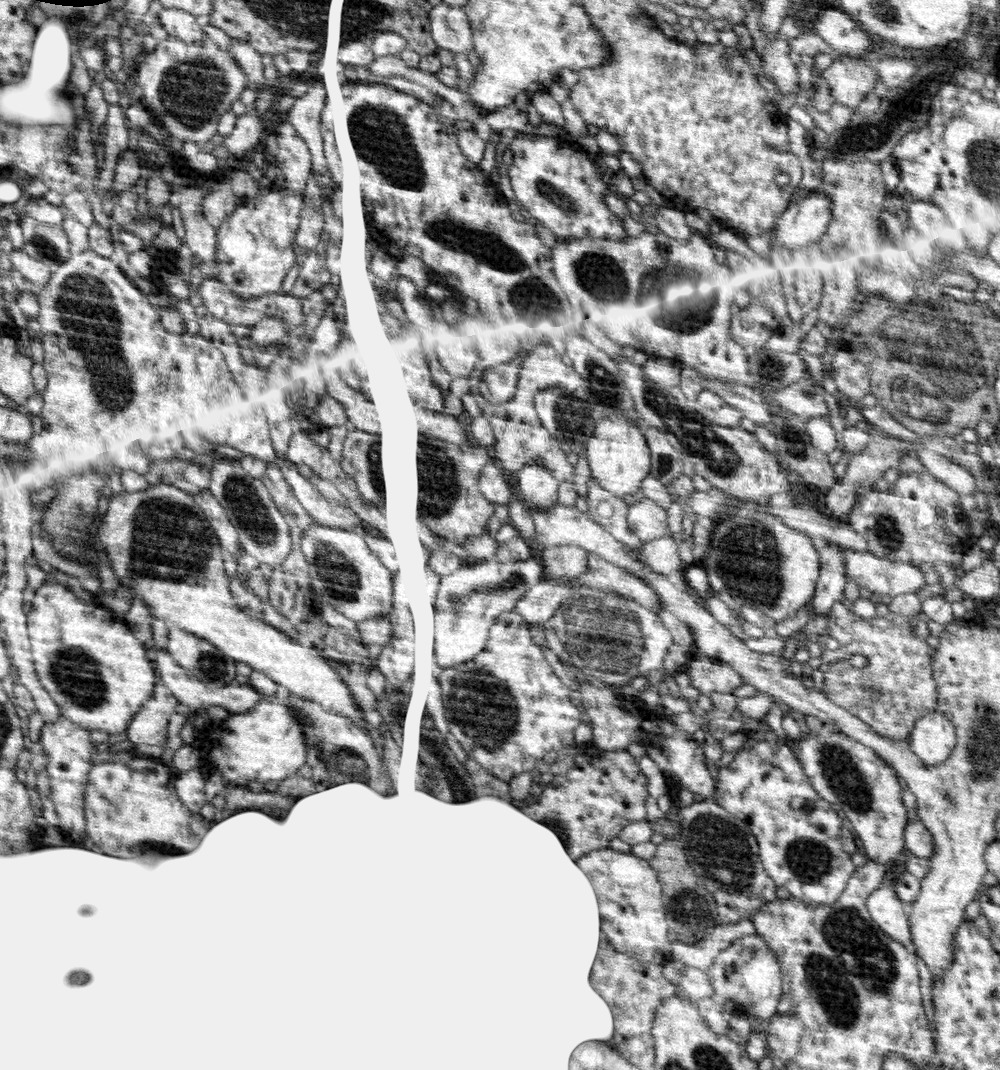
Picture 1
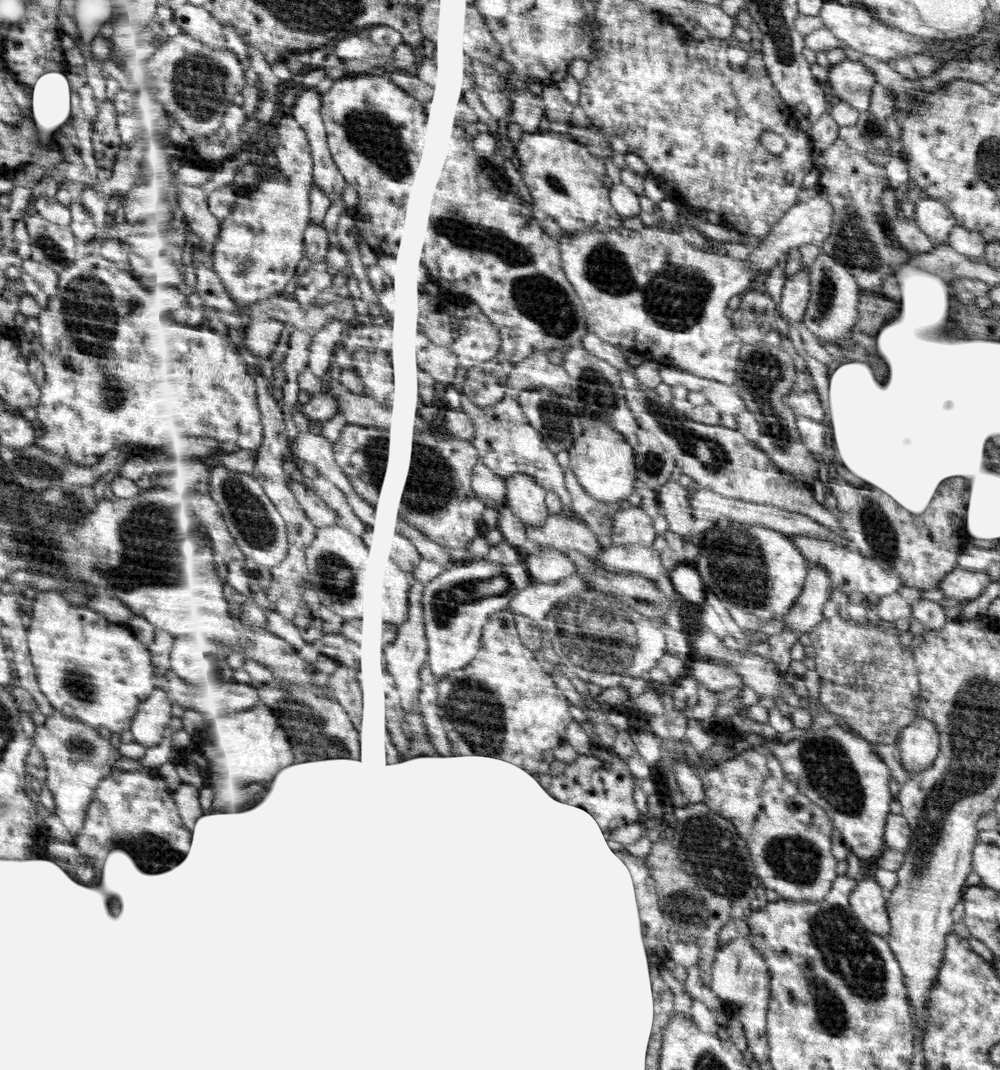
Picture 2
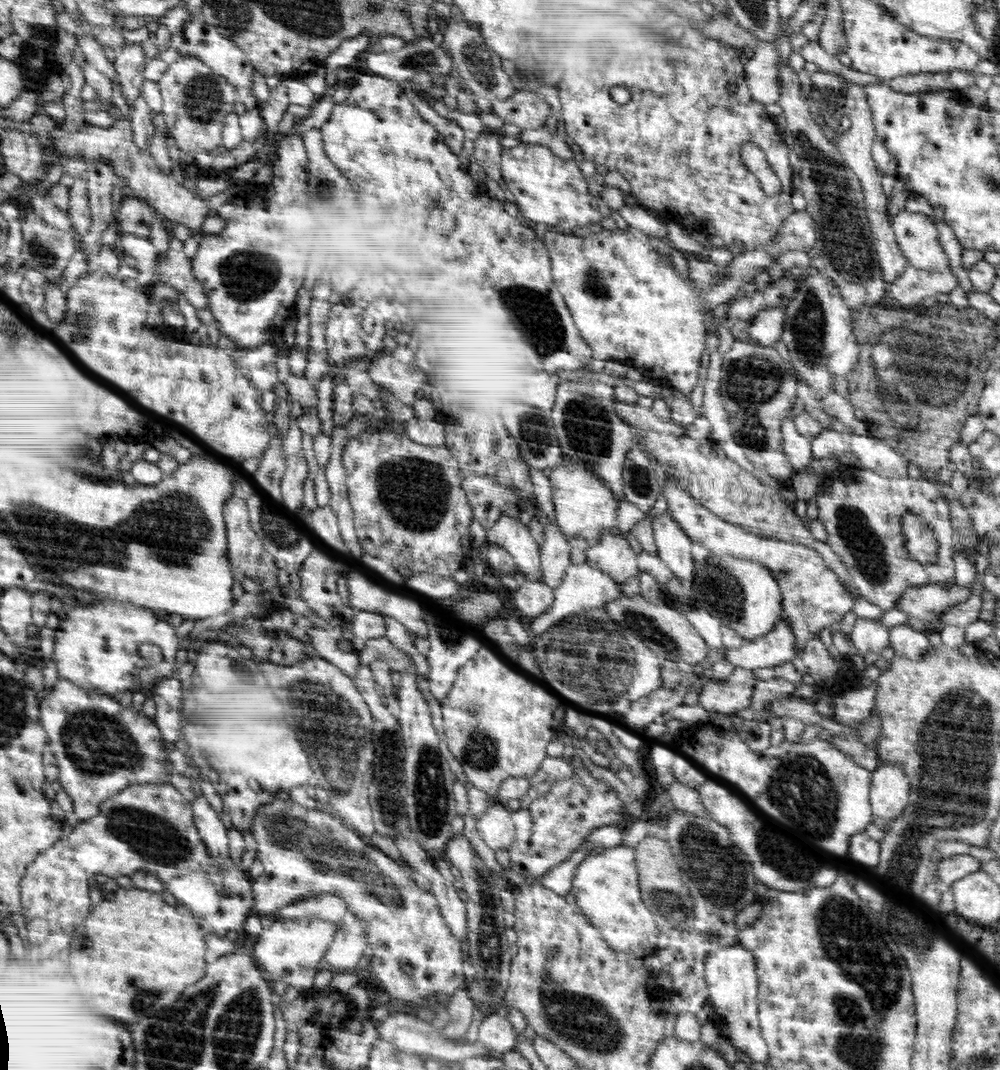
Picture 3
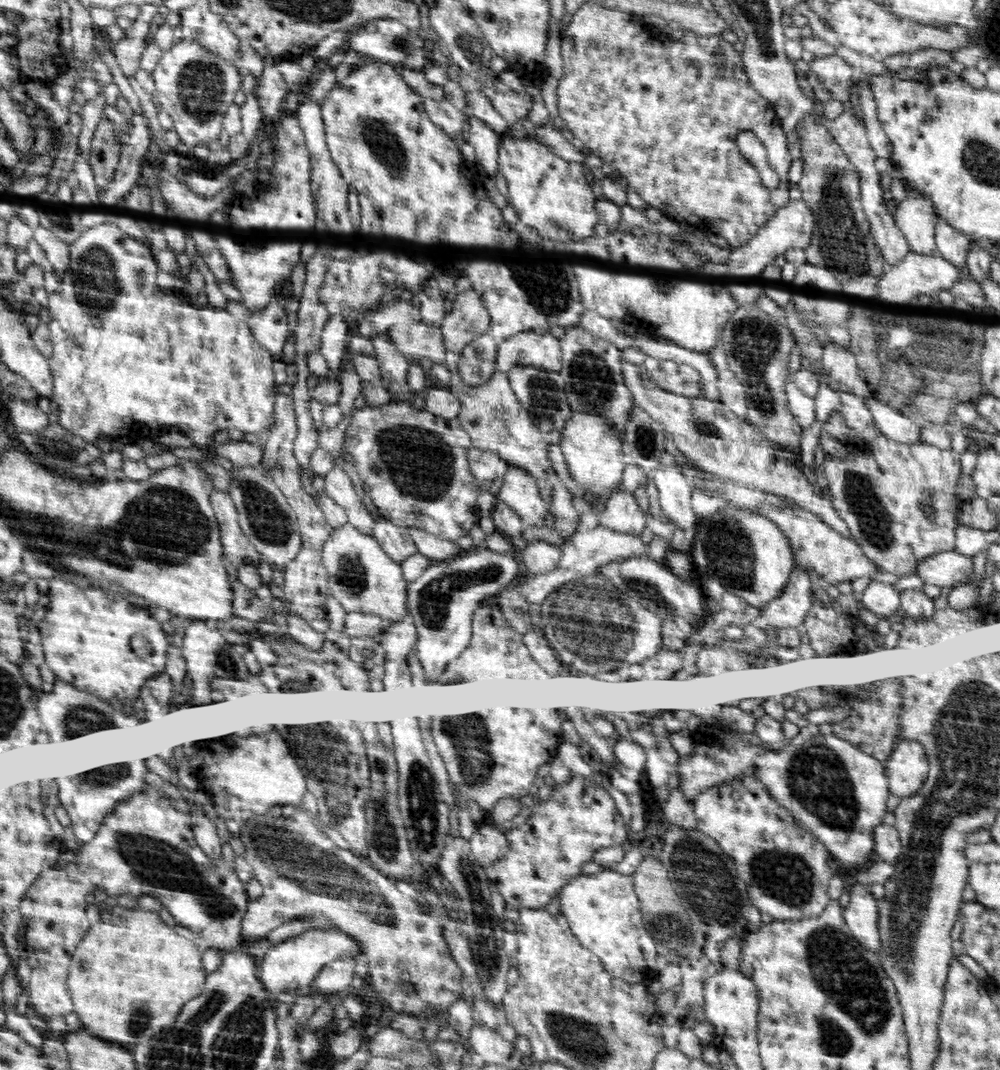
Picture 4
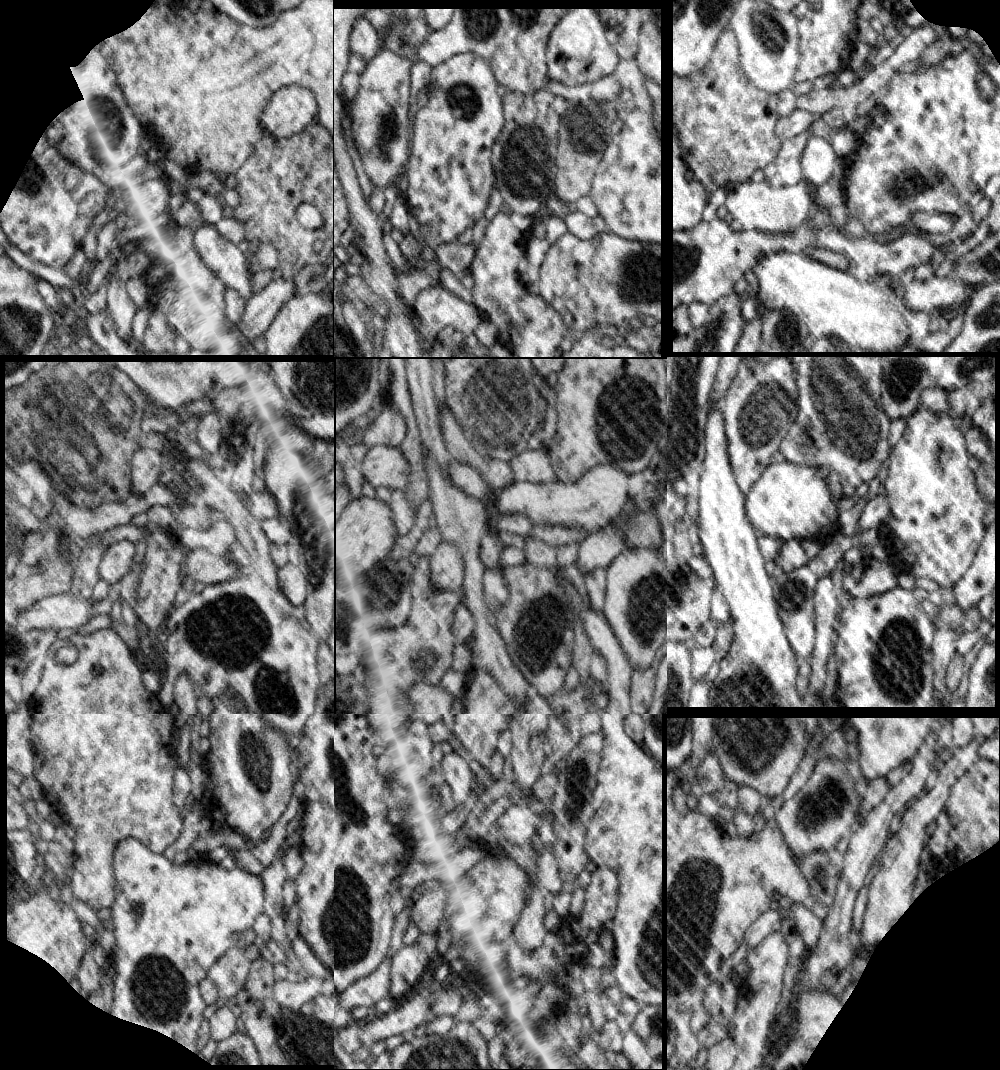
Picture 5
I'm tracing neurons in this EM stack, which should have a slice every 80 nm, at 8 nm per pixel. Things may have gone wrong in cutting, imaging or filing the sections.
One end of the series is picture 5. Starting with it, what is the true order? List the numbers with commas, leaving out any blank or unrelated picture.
5, 1, 2, 4, 3

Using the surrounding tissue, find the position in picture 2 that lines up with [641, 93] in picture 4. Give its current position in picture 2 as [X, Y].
[661, 89]

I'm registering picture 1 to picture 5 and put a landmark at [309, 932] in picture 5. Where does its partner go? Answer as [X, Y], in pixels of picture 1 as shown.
[411, 101]

